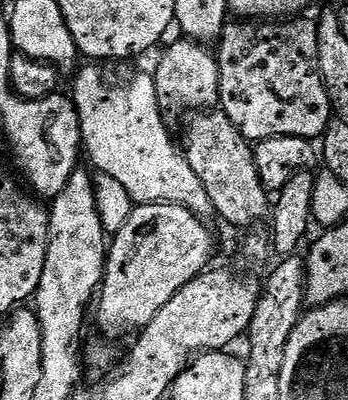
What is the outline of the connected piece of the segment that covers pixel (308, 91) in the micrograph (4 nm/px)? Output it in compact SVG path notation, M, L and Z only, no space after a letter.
M286 18L281 22L230 22L222 30L221 37L216 44L218 69L220 70L220 94L218 95L220 111L230 119L245 140L259 142L270 138L302 138L314 142L323 136L330 124L332 109L330 107L330 99L326 93L326 87L322 81L320 62L318 61L318 25L313 19L302 19L306 18Z

